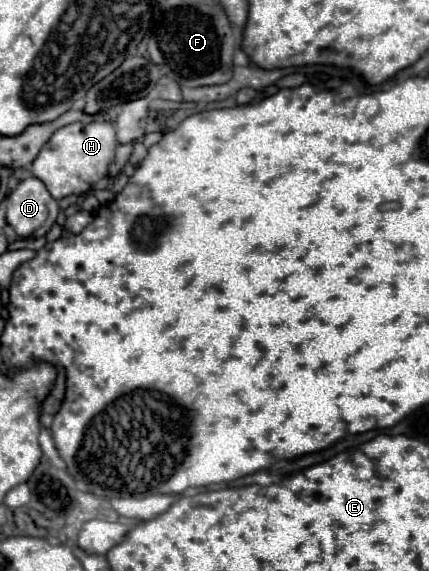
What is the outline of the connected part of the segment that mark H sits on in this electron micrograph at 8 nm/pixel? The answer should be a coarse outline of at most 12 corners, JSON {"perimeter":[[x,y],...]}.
{"perimeter":[[70,123],[32,163],[54,199],[108,175],[116,127]]}

